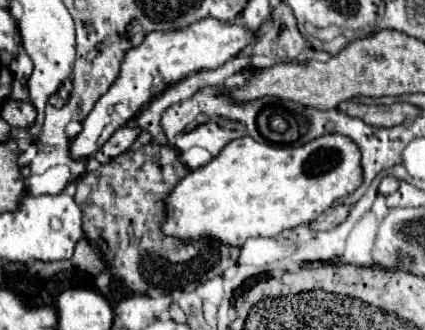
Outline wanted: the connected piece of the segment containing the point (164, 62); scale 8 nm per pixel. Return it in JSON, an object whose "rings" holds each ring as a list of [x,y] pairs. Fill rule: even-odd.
{"rings":[[[201,18],[191,26],[183,26],[179,30],[163,30],[163,32],[147,32],[143,42],[123,56],[119,78],[111,84],[109,92],[95,102],[91,114],[83,120],[81,134],[71,144],[71,156],[93,156],[115,130],[127,124],[137,110],[151,102],[155,94],[161,94],[167,86],[183,80],[185,76],[201,70],[213,70],[223,66],[229,58],[237,56],[245,46],[255,42],[255,34],[245,26],[225,24],[217,18]]]}

